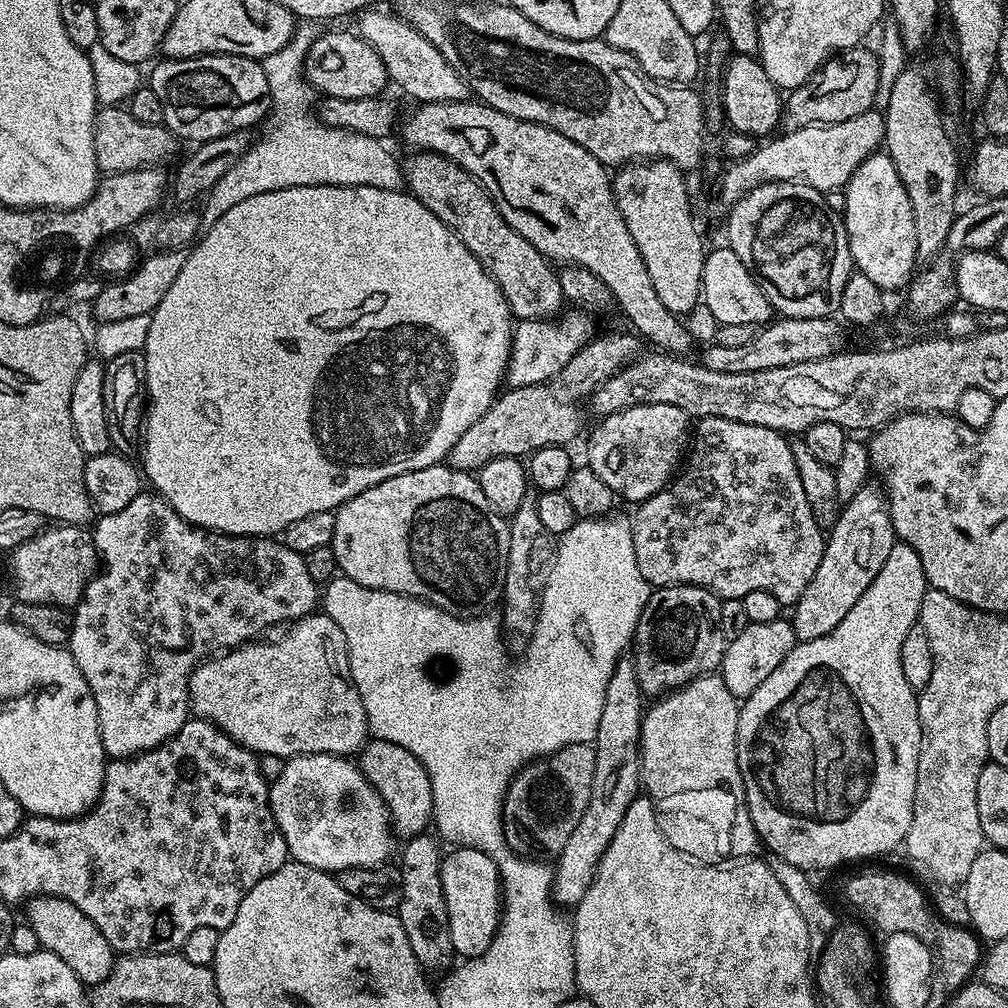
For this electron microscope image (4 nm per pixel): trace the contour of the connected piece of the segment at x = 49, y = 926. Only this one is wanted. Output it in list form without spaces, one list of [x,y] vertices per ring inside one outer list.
[[[36,898],[27,908],[26,922],[34,934],[38,934],[43,951],[58,954],[58,958],[62,958],[62,962],[66,962],[66,966],[70,966],[70,970],[74,970],[76,977],[86,986],[101,984],[108,977],[114,963],[114,949],[110,942],[106,942],[102,930],[98,930],[98,926],[94,926],[94,922],[90,922],[76,904],[59,898]]]

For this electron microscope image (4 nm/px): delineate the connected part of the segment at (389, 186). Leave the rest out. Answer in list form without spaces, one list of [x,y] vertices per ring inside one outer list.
[[[297,27],[296,35],[285,48],[264,57],[262,63],[266,82],[270,82],[272,91],[270,105],[272,125],[269,126],[268,133],[257,144],[255,141],[248,147],[242,154],[242,158],[238,158],[238,162],[234,162],[234,166],[230,166],[230,170],[226,170],[226,174],[222,174],[222,178],[218,178],[218,182],[214,182],[212,189],[206,193],[206,199],[203,201],[204,208],[202,207],[200,212],[201,229],[207,230],[210,226],[214,226],[214,222],[218,222],[218,218],[222,218],[226,210],[238,206],[238,202],[243,202],[245,198],[254,198],[254,194],[266,194],[270,190],[286,190],[294,186],[322,186],[323,184],[326,186],[378,186],[378,190],[401,190],[405,187],[401,161],[399,159],[396,161],[392,157],[392,152],[387,148],[384,140],[375,140],[366,134],[354,134],[350,130],[326,126],[312,113],[314,89],[304,76],[304,59],[314,39],[314,32],[308,28],[311,27]]]

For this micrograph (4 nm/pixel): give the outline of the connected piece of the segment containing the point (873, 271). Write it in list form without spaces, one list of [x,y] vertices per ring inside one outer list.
[[[878,150],[866,158],[866,162],[862,162],[848,179],[844,193],[846,210],[842,215],[855,271],[866,274],[866,278],[886,294],[899,288],[900,291],[907,289],[918,268],[914,210],[910,206],[906,186],[902,186],[902,178],[898,178],[898,170],[894,170],[894,162],[887,151]]]

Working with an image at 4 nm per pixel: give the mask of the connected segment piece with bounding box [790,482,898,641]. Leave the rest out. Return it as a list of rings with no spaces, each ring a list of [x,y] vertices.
[[[869,482],[854,494],[840,509],[840,516],[835,526],[827,533],[824,542],[822,562],[818,562],[818,570],[814,570],[814,578],[810,578],[810,586],[802,590],[802,598],[791,609],[790,619],[797,641],[822,638],[822,634],[830,634],[862,594],[866,594],[866,586],[878,578],[878,570],[886,566],[886,558],[890,558],[890,550],[897,544],[896,531],[892,525],[890,505],[882,495],[881,489]]]

